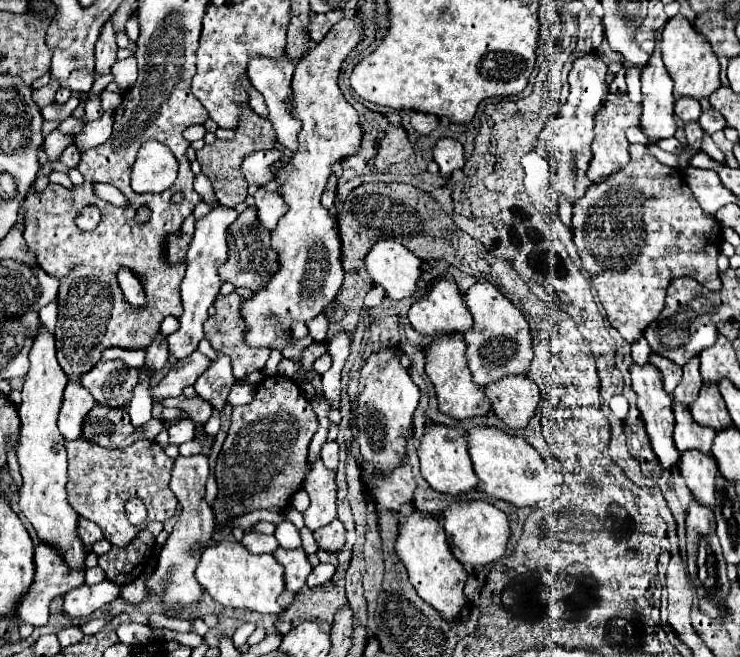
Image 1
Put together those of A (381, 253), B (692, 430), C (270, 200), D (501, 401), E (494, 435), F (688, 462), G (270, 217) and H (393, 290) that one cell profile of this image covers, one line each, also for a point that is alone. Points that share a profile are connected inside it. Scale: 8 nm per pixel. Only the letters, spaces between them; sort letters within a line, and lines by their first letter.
A H
B
C G
D
E
F

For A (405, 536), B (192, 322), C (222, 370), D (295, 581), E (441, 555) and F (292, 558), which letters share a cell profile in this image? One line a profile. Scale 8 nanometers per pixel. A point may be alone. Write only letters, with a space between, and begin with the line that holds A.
A E
B
C
D F

